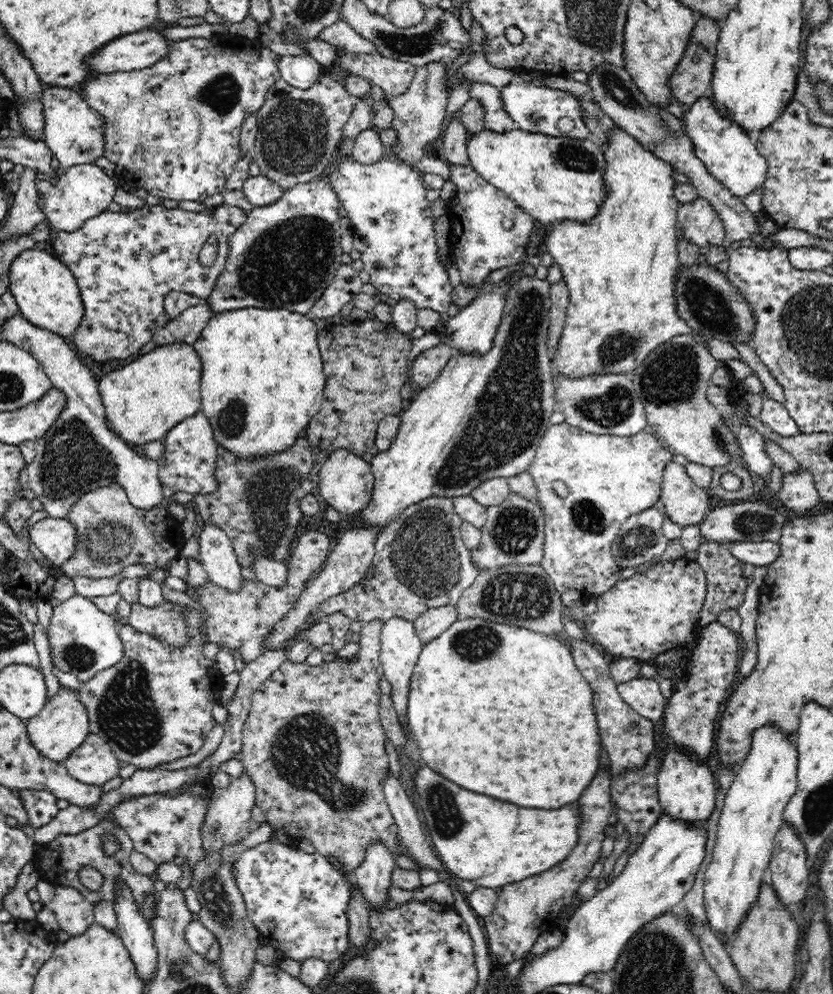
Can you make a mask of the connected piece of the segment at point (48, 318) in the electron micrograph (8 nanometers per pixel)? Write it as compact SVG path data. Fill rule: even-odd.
M30 249L16 256L10 266L9 292L16 300L20 314L28 322L67 339L84 314L76 278L59 259L45 250Z

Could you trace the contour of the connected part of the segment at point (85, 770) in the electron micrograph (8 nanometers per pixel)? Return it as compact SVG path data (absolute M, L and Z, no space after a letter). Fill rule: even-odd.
M90 733L84 743L66 758L64 766L75 780L102 786L120 775L123 764L104 740Z

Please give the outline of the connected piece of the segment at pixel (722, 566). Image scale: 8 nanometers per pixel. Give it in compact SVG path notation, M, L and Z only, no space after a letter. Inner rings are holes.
M703 541L698 545L695 561L702 567L707 578L707 589L703 607L698 612L696 626L699 629L715 621L716 614L724 608L732 607L738 610L744 600L744 591L747 587L746 576L743 574L743 563L736 560L730 551L720 542Z

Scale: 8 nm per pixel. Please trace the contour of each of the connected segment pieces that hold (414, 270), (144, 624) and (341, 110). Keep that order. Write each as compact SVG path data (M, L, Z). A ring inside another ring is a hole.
M348 153L343 156L343 159L339 162L338 166L336 166L334 172L329 175L328 179L329 187L334 190L334 194L337 196L337 199L341 204L341 208L344 208L347 212L347 217L350 219L350 223L352 223L352 230L354 230L354 234L358 235L363 241L366 241L366 244L368 245L366 252L362 254L361 260L364 263L364 271L370 274L370 282L376 290L380 293L388 295L396 301L404 300L404 298L412 300L416 304L418 310L422 308L430 308L445 317L449 305L453 302L453 288L450 285L450 280L448 279L449 273L438 261L437 246L434 239L435 222L432 220L432 210L429 205L430 203L426 200L426 190L428 187L423 182L422 177L418 174L418 171L416 171L412 165L408 165L408 163L390 161L386 159L370 164L364 164L358 161L358 159L354 159L354 155L352 155L352 153ZM376 262L381 262L384 267L380 270L376 270Z
M162 597L159 605L151 607L136 602L132 603L128 624L134 627L138 632L144 632L154 638L160 638L164 644L167 644L176 650L182 650L184 646L190 644L190 633L188 633L190 632L190 629L188 629L188 617L186 617L188 612L190 612L189 605L174 603L165 597Z
M322 74L308 90L294 88L278 79L267 90L265 103L256 111L258 134L252 153L260 174L284 190L319 177L332 160L356 104L358 98L328 74Z

